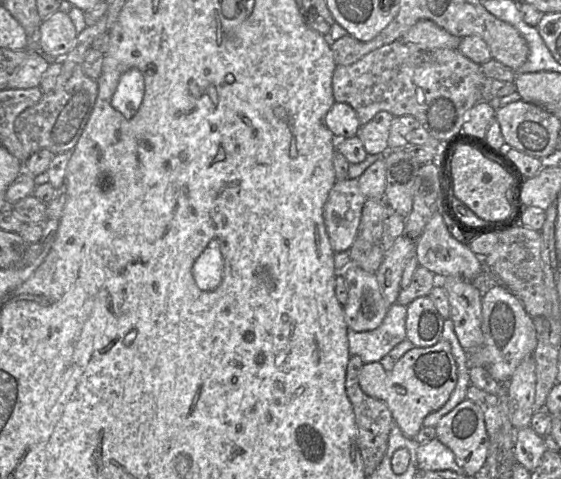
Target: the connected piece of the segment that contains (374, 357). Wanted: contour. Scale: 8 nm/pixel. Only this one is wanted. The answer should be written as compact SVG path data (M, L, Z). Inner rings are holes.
M396 302L378 328L363 332L349 328L350 356L359 356L364 364L380 361L386 371L391 371L396 361L388 353L406 339L406 316L407 307Z

